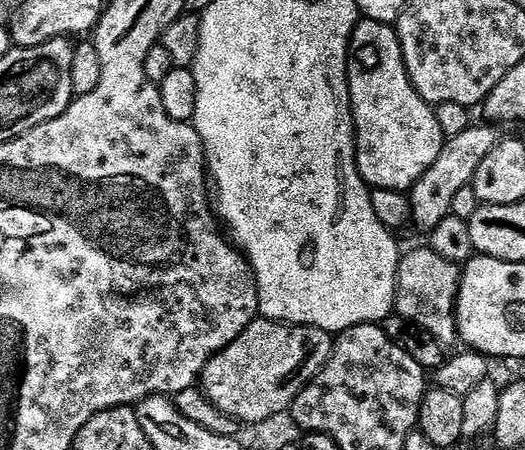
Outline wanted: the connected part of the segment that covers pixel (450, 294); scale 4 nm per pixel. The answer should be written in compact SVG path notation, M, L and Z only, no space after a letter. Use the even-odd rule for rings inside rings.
M431 247L413 249L404 254L397 268L396 316L407 319L427 331L442 347L459 341L459 290L463 273L454 262L443 259Z

